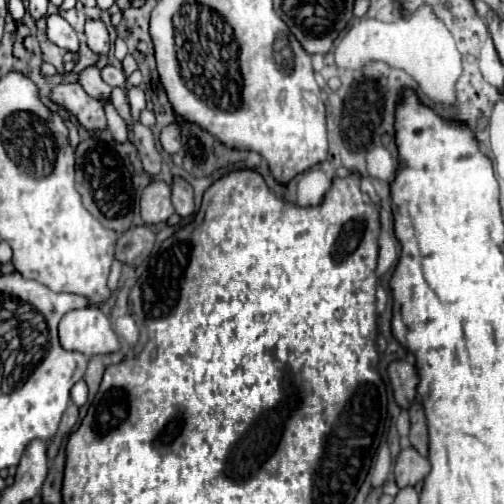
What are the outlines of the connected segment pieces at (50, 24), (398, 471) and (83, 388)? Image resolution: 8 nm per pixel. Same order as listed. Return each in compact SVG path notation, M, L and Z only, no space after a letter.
M61 14L47 16L47 38L53 44L57 44L57 46L61 46L61 48L65 48L77 56L77 50L79 50L77 34Z
M407 448L399 454L395 462L395 480L399 488L419 484L429 472L429 460L415 452L415 448Z
M79 380L73 388L71 388L71 400L77 404L77 406L83 406L87 402L87 384L85 380Z

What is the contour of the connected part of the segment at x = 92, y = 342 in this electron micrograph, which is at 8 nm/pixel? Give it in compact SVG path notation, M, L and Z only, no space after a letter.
M97 306L67 312L59 324L59 340L65 350L77 350L85 356L119 350L119 340L111 322Z

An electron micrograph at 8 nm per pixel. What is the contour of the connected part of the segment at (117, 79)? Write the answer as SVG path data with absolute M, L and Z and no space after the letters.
M105 66L105 68L101 70L101 76L103 76L103 80L105 80L107 84L117 86L117 88L121 88L121 90L127 86L127 76L125 76L125 72L123 72L121 68Z

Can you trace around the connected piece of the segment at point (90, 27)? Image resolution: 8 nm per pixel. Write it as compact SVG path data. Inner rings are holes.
M87 20L85 22L85 38L87 46L97 52L97 54L107 54L109 52L109 34L107 28L101 20Z

